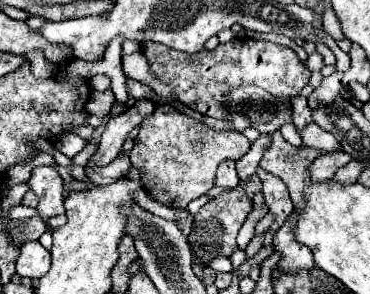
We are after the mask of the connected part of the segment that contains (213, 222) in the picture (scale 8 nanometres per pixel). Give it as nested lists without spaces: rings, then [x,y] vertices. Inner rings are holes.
[[[251,178],[247,182],[241,182],[245,186],[245,194],[241,190],[229,190],[229,192],[223,192],[219,194],[217,198],[209,200],[193,218],[193,226],[191,226],[191,234],[189,234],[189,244],[197,256],[197,260],[201,264],[209,264],[211,260],[219,258],[219,256],[231,256],[235,250],[237,250],[237,234],[239,234],[239,228],[243,226],[247,214],[251,212],[253,208],[253,202],[251,202],[251,196],[255,192],[261,190],[261,180],[259,178]]]

